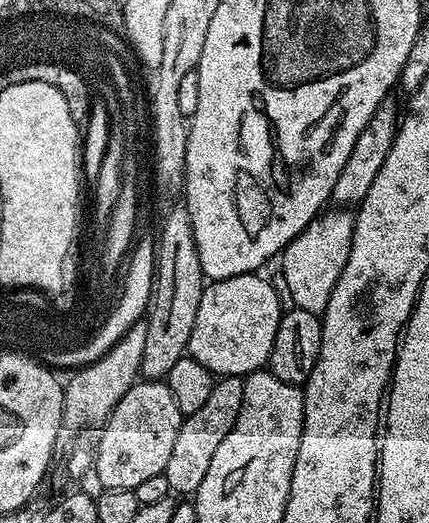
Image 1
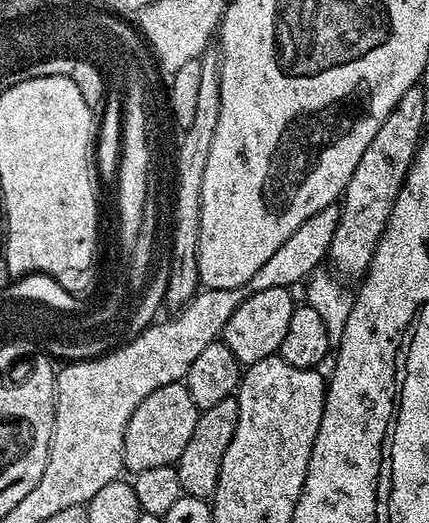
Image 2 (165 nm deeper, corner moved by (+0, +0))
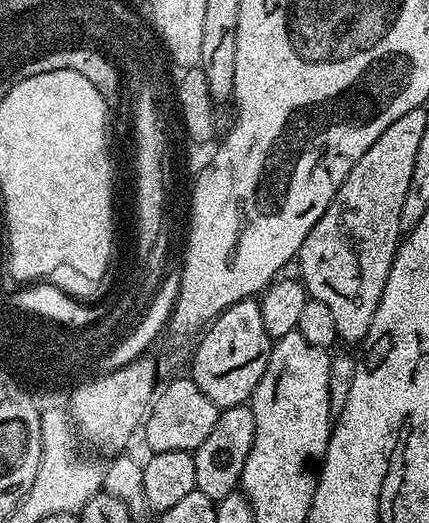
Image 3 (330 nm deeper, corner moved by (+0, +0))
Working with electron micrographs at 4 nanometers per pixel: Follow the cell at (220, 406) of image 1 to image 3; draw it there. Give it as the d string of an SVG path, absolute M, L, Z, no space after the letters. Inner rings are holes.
M248 404L230 406L221 411L214 430L192 453L196 473L196 491L206 494L206 498L219 501L240 488L242 466L250 458L250 446L254 446L254 414Z

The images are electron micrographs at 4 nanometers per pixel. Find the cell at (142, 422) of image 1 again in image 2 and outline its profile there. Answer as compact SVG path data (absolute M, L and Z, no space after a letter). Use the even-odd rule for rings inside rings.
M187 383L158 386L154 394L146 394L146 398L138 402L138 410L130 414L130 422L126 422L125 469L135 474L142 470L151 470L154 466L174 466L182 458L182 450L186 450L199 417L200 412L194 398L190 398Z

